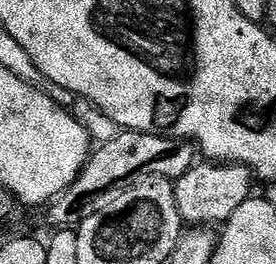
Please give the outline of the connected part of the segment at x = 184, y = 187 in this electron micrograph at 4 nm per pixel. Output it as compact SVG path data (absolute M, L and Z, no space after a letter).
M197 162L175 181L175 206L182 221L189 226L221 226L251 199L249 192L255 185L255 177L243 164L224 162Z

